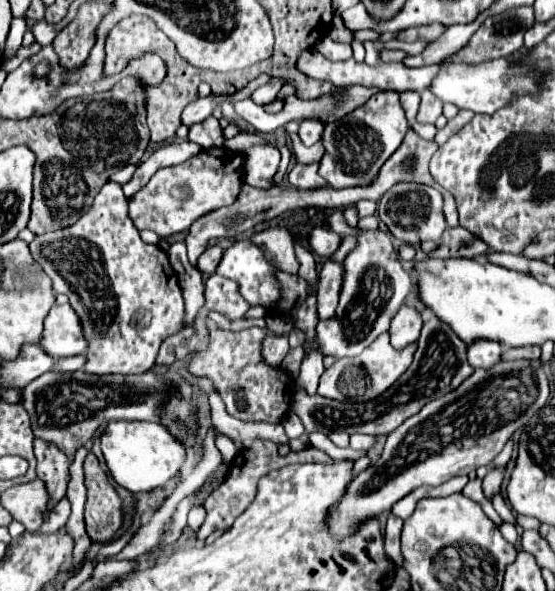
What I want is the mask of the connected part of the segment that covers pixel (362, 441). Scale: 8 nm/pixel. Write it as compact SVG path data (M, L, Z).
M352 434L350 436L349 446L355 450L364 450L368 452L376 443L374 436L364 434Z

